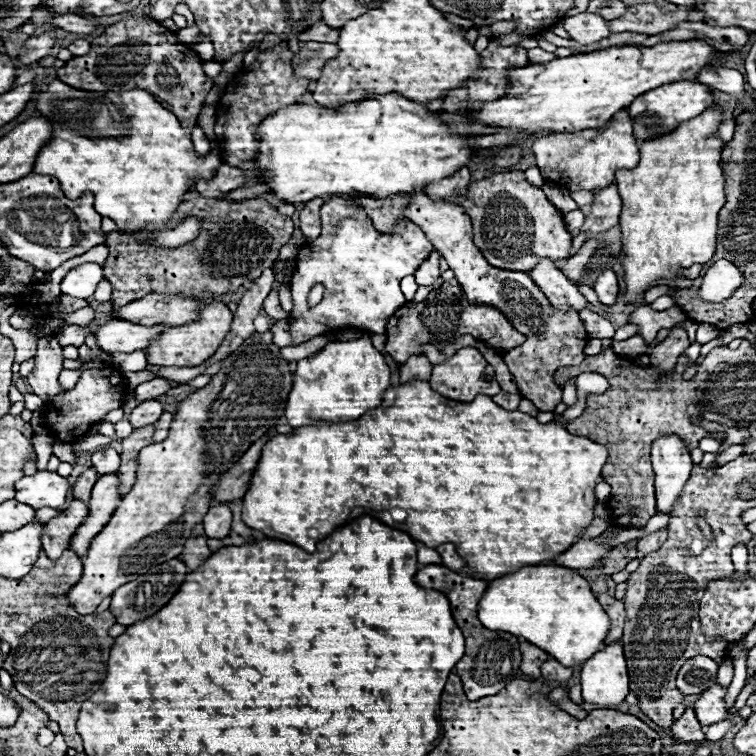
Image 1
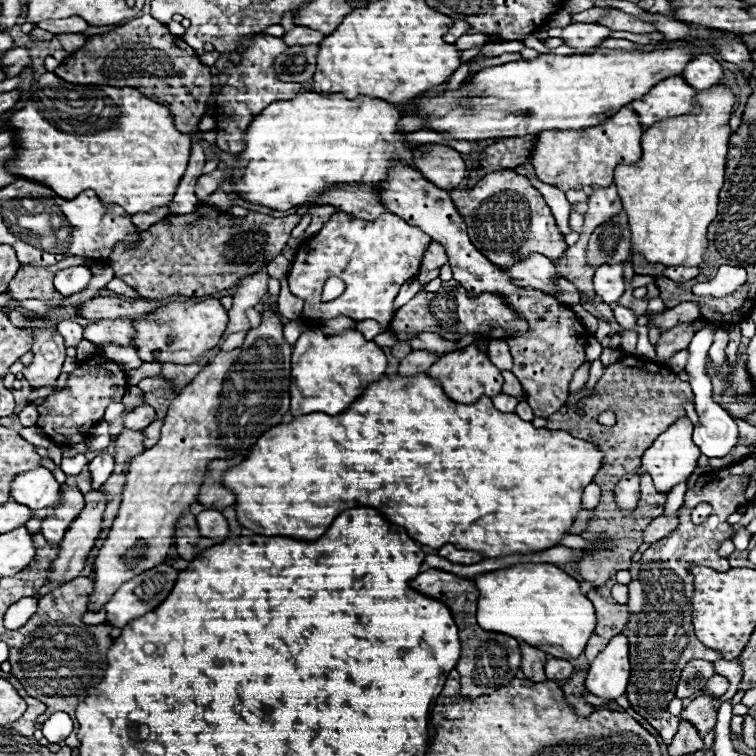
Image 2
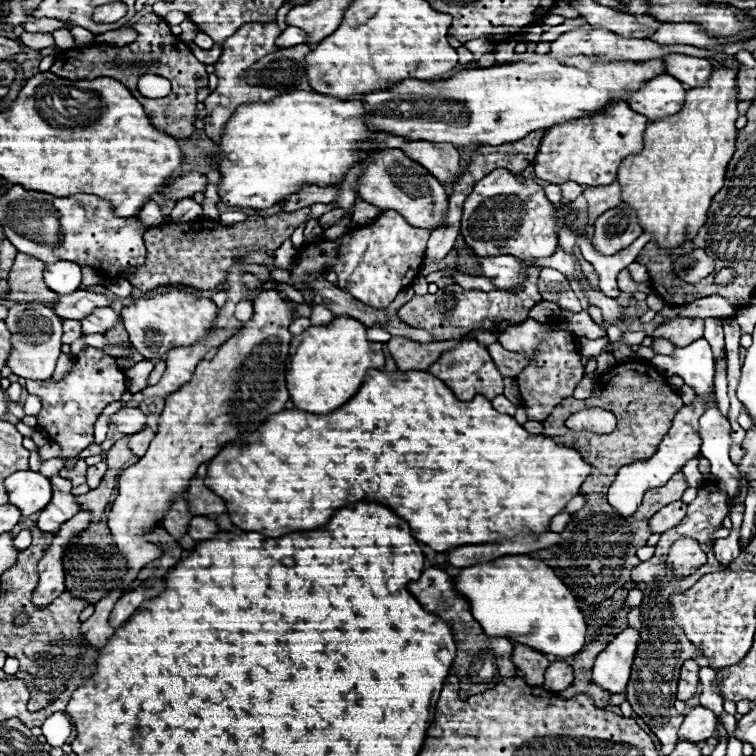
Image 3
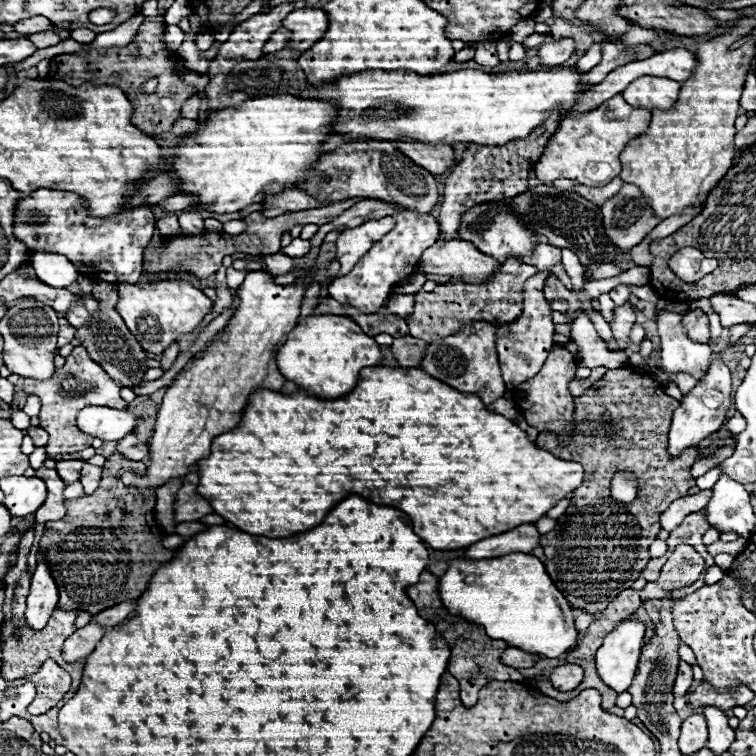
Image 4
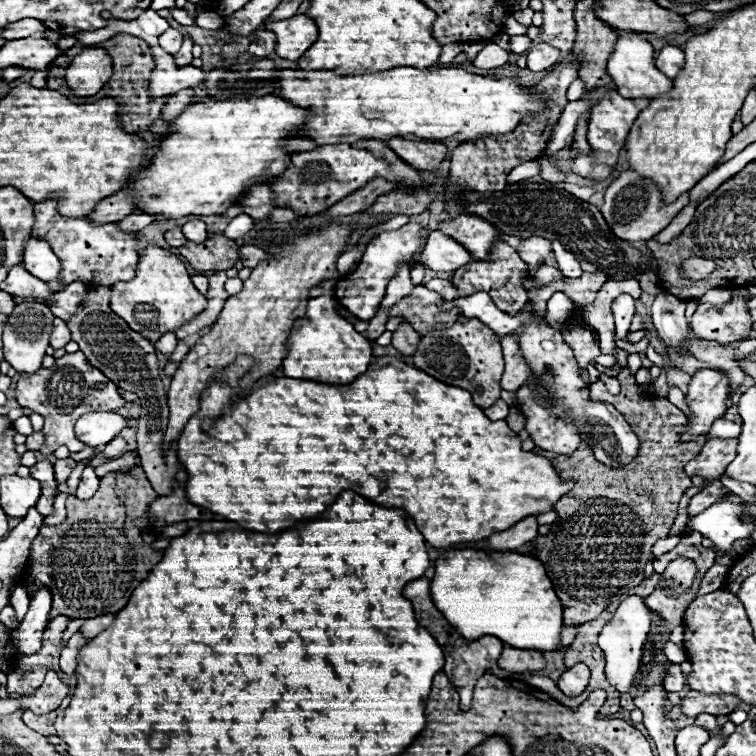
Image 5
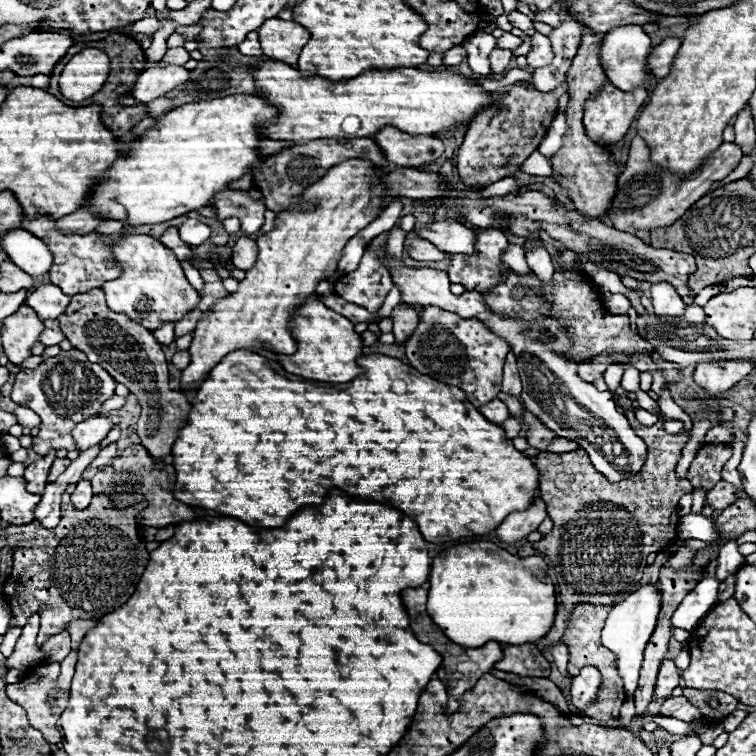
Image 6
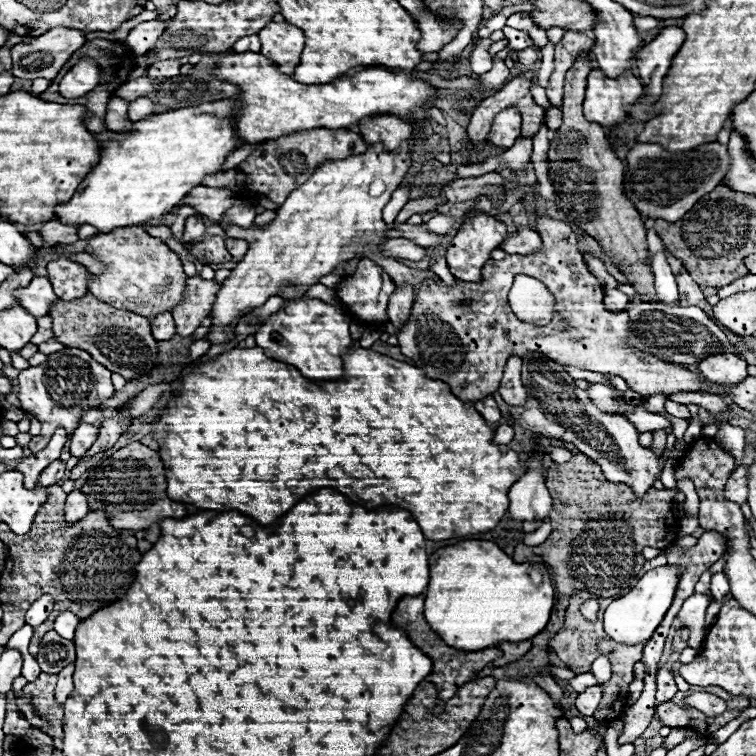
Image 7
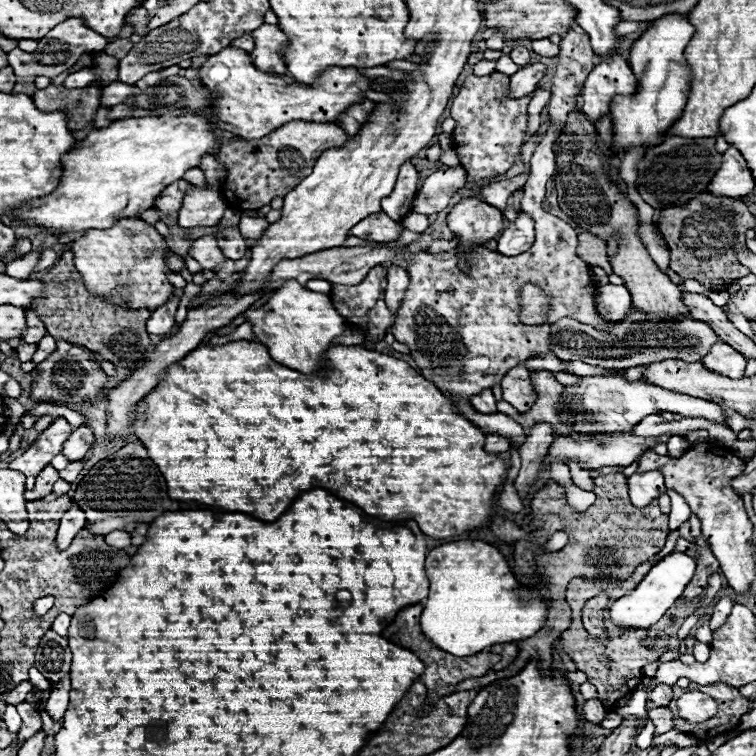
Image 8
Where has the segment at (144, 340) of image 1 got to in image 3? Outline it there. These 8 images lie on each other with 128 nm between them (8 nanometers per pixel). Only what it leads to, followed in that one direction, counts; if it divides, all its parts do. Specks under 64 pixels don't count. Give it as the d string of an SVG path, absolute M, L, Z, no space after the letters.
M90 314L88 318L80 320L82 322L82 332L84 334L96 334L96 332L106 332L108 328L114 328L116 324L120 324L120 320L100 320L98 316Z

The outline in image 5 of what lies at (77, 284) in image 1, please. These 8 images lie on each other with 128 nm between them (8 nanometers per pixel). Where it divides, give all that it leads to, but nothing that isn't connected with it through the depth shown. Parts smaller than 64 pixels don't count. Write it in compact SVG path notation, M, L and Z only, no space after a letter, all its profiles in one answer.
M30 238L26 242L22 264L32 276L36 276L44 282L58 280L58 276L62 272L62 264L60 264L58 256L52 252L52 248L44 240L36 240L36 238Z

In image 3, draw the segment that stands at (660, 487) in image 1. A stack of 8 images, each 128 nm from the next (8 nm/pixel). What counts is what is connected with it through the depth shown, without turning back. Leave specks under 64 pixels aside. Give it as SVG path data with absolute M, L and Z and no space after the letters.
M696 396L696 400L690 406L682 406L678 410L678 414L672 420L672 428L664 436L664 440L660 442L654 456L650 456L648 460L638 460L636 464L628 464L628 466L620 468L620 472L616 474L616 480L612 482L612 486L608 490L608 502L616 508L616 512L620 516L624 516L624 518L632 516L642 502L642 494L648 488L664 486L676 472L682 470L682 466L688 460L692 460L700 454L700 442L702 440L698 434L698 418L702 416L702 412L704 412L704 402L700 396Z

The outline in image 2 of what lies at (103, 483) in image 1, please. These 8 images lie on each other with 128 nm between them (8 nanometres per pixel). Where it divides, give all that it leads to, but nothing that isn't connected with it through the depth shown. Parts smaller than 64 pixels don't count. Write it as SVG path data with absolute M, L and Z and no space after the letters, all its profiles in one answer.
M98 488L98 490L88 492L84 498L86 498L86 506L84 506L84 510L80 512L80 516L70 524L68 532L64 534L64 540L60 542L58 558L52 562L52 568L50 568L48 584L38 592L40 596L46 594L46 592L50 592L52 588L56 588L56 586L60 586L60 584L64 584L64 582L68 582L68 580L72 580L72 578L76 578L76 576L82 574L82 570L84 570L84 566L86 566L86 562L88 562L88 554L90 554L90 550L94 548L94 542L98 540L98 536L100 536L100 532L102 532L104 510L106 510L106 504L108 504L106 494L102 492L102 488Z

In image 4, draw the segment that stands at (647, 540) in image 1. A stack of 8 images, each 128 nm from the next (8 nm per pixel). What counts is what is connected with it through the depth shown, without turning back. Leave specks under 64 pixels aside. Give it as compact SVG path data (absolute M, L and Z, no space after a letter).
M700 490L694 496L684 496L684 498L676 498L662 514L660 514L660 526L664 530L674 530L688 514L702 510L708 500L712 498L712 490Z

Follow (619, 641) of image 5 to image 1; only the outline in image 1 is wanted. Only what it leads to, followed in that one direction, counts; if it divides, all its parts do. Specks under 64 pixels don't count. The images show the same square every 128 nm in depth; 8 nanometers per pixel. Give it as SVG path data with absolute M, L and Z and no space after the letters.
M618 642L610 644L586 660L580 672L580 684L582 698L588 704L610 708L624 702L630 692L630 680L622 646Z

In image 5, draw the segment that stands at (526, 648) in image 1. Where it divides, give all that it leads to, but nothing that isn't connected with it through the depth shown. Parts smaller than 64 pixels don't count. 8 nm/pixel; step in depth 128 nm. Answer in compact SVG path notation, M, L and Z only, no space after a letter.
M504 648L502 656L498 658L498 666L508 672L526 672L526 670L540 670L544 668L544 658L536 650L518 650L518 648Z

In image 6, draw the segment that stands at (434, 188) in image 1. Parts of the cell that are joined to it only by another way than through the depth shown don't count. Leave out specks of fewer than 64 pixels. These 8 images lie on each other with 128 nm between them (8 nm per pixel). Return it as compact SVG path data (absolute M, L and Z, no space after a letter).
M382 128L374 138L394 166L418 168L444 154L442 140L434 136L408 136L396 128Z

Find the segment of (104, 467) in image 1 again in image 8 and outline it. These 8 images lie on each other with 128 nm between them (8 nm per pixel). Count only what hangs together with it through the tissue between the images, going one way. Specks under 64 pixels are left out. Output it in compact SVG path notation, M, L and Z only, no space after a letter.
M72 502L72 506L64 512L62 520L60 520L60 528L58 528L58 536L56 536L56 542L58 542L58 548L68 548L72 538L86 526L86 518L84 518L84 512L82 508Z

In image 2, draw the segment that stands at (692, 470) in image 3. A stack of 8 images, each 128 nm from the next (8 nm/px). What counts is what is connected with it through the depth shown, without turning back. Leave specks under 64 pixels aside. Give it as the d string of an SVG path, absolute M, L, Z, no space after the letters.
M688 480L686 482L682 482L680 486L676 486L676 488L672 488L668 494L666 494L666 508L664 508L664 516L668 516L668 514L672 514L672 512L676 512L680 506L682 506L682 502L684 502L684 492L686 492L686 488L688 488Z

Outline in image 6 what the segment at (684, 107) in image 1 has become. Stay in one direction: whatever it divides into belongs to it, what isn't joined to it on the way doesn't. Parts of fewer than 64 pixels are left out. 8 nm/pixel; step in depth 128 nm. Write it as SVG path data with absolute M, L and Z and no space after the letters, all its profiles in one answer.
M622 26L622 28L614 28L604 36L604 44L602 44L602 54L600 54L600 62L606 70L608 80L624 90L624 92L632 92L634 88L650 88L654 84L654 76L648 72L646 64L648 64L648 56L652 52L652 44L650 38L646 36L646 32L640 26Z

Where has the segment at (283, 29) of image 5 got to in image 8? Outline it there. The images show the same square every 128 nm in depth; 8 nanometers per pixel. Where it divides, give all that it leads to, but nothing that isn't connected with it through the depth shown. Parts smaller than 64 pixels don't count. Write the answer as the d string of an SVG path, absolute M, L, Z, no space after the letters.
M262 24L252 32L256 48L250 52L252 62L256 68L264 72L276 72L276 74L286 74L286 62L280 56L280 50L288 46L288 36L274 24Z

